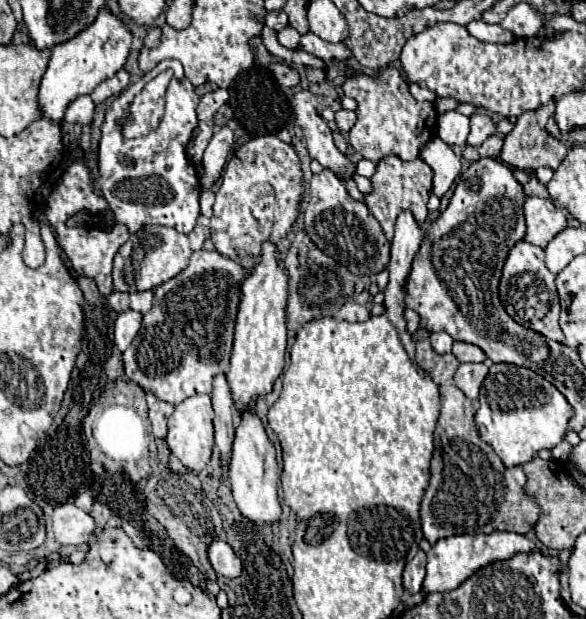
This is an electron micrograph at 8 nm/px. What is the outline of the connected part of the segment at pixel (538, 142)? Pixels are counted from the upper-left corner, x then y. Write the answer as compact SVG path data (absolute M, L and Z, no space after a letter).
M549 101L549 103L543 103L539 109L535 111L525 111L517 121L515 121L515 129L505 135L505 143L503 143L503 149L501 149L501 161L507 163L509 167L513 169L521 169L521 171L537 171L539 167L549 167L549 169L557 169L559 163L563 161L565 153L567 153L567 147L551 137L545 129L545 123L547 119L555 113L555 103Z

